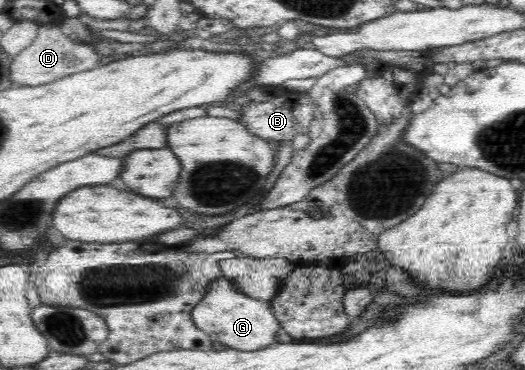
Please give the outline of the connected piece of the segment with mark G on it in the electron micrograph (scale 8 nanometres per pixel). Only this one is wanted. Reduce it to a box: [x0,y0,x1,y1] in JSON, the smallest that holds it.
[192,277,282,351]

